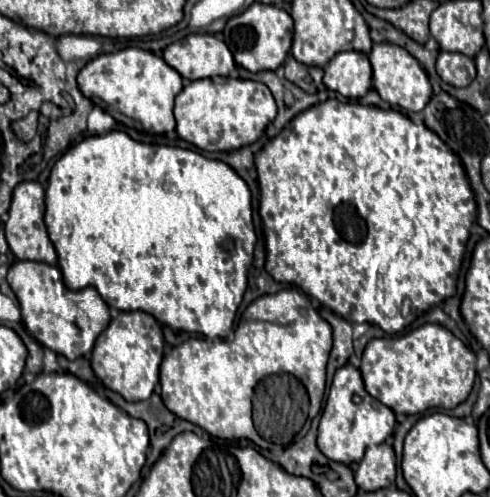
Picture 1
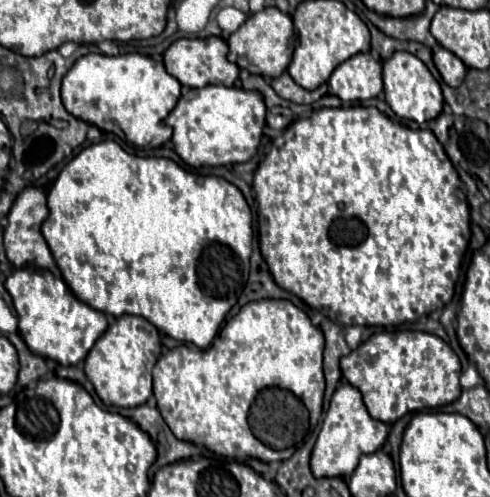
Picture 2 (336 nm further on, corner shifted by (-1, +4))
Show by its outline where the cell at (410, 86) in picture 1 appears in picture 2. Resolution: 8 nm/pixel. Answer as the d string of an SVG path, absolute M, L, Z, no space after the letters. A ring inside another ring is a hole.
M406 51L394 53L390 59L384 61L382 75L384 75L384 99L398 117L412 119L422 125L440 115L442 105L444 105L440 83L432 77L428 67L418 57L414 57L412 53L406 53Z

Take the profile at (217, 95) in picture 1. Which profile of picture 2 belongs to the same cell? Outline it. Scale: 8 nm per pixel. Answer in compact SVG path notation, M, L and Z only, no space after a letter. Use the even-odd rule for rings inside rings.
M224 85L188 89L168 115L168 125L174 129L174 151L190 167L220 167L230 163L246 163L258 151L262 129L266 125L264 115L266 107L258 91L244 91L240 87Z

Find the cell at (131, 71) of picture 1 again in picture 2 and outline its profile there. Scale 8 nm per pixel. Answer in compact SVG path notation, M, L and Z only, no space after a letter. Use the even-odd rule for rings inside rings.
M90 53L80 57L62 79L62 103L70 115L88 123L104 125L106 119L116 123L126 139L134 145L160 147L172 137L172 129L166 125L168 113L174 109L180 97L180 83L174 79L162 63L140 53L128 53L108 57Z

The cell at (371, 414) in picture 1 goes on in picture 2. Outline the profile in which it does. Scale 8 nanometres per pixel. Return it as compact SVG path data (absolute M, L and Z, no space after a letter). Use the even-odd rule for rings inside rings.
M342 383L338 387L338 391L332 395L328 413L324 417L320 435L318 435L314 451L312 451L312 461L310 461L312 475L316 479L322 479L322 477L346 479L346 477L350 477L354 473L354 467L358 465L360 455L378 451L384 445L386 437L388 437L388 427L382 421L376 421L370 417L360 391L348 383Z

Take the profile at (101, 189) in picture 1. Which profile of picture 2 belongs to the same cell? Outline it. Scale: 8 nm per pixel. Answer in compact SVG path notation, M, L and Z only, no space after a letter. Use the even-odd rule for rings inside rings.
M102 141L96 145L86 147L80 155L76 155L58 175L56 183L48 191L48 219L42 225L42 235L54 255L54 261L58 263L62 271L62 279L74 291L74 295L102 311L114 317L120 317L124 313L128 315L140 315L148 319L156 329L164 331L172 339L194 343L200 349L206 349L212 339L216 337L226 313L236 305L246 281L248 281L248 267L250 267L250 255L252 255L252 213L242 197L240 189L232 183L220 179L220 177L202 177L202 183L198 183L198 177L182 167L178 167L172 159L158 159L158 157L136 157L128 155L118 143L114 141Z

